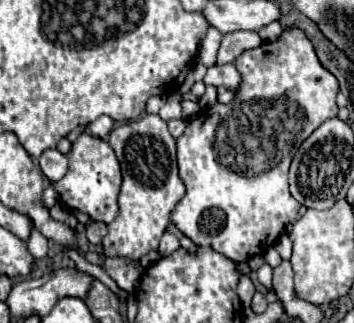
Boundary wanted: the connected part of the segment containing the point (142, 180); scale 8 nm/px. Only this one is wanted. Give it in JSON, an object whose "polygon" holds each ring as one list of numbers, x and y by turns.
{"polygon":[[146,114,140,120,114,128,108,144,118,156,124,182,118,196,120,214,108,224,108,234,102,240,104,256,140,260,144,254,158,248,162,234,170,224,170,212,184,196,184,184,180,182,176,166,176,142,160,116]]}

